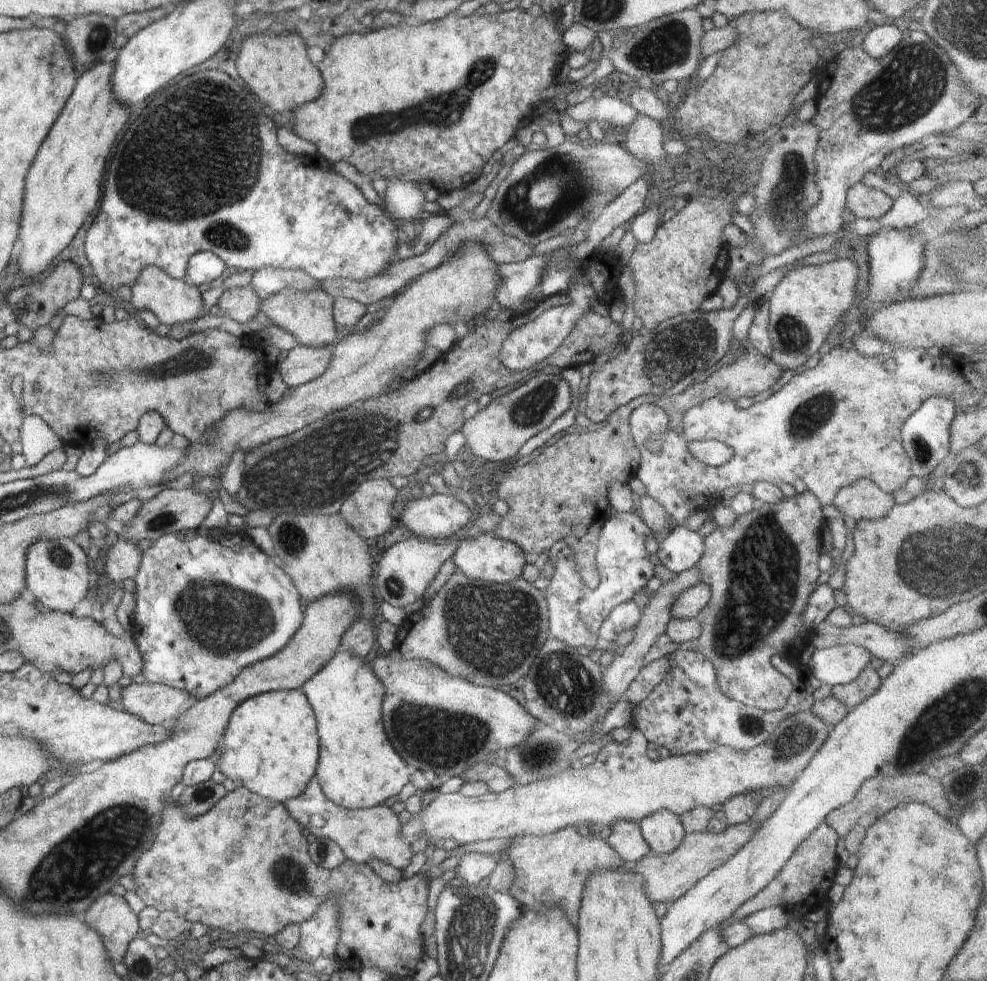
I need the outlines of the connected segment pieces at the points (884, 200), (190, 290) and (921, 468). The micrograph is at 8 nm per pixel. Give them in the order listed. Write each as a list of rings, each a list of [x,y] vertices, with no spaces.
[[[860,181],[848,189],[845,208],[851,218],[879,219],[892,208],[893,204],[894,200],[884,191]]]
[[[156,265],[146,266],[141,273],[140,280],[131,286],[131,297],[126,306],[133,312],[150,310],[162,324],[184,324],[184,322],[196,321],[198,314],[202,314],[202,293],[196,285],[184,279],[172,278]]]
[[[944,396],[930,397],[904,422],[902,426],[902,444],[910,460],[912,476],[926,478],[942,461],[950,457],[950,424],[956,416],[956,404]]]

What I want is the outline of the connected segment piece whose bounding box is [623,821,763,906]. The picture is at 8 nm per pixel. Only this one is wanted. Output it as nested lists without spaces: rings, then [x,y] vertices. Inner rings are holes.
[[[749,821],[734,826],[727,825],[720,833],[712,833],[708,830],[685,833],[682,844],[674,852],[655,854],[650,858],[640,860],[640,862],[626,861],[623,866],[628,868],[630,872],[642,874],[646,898],[649,898],[654,906],[656,904],[668,904],[670,906],[670,902],[686,894],[698,880],[706,878],[714,868],[726,864],[738,850],[742,850],[742,846],[746,842],[750,842],[750,838],[754,836],[754,832],[762,826],[762,823]]]

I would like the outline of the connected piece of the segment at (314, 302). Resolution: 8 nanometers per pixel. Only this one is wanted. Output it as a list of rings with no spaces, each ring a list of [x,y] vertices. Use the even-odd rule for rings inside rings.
[[[320,287],[310,292],[284,288],[261,300],[260,312],[264,312],[270,318],[272,325],[299,338],[299,344],[320,348],[320,346],[331,346],[336,338],[338,325],[333,317],[334,302],[334,298]]]

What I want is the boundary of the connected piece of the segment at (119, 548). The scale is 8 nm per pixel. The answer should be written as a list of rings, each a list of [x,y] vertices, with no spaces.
[[[118,538],[117,542],[110,546],[107,554],[106,571],[111,589],[121,586],[124,580],[133,579],[138,570],[142,551],[137,544],[132,544],[126,539]]]

